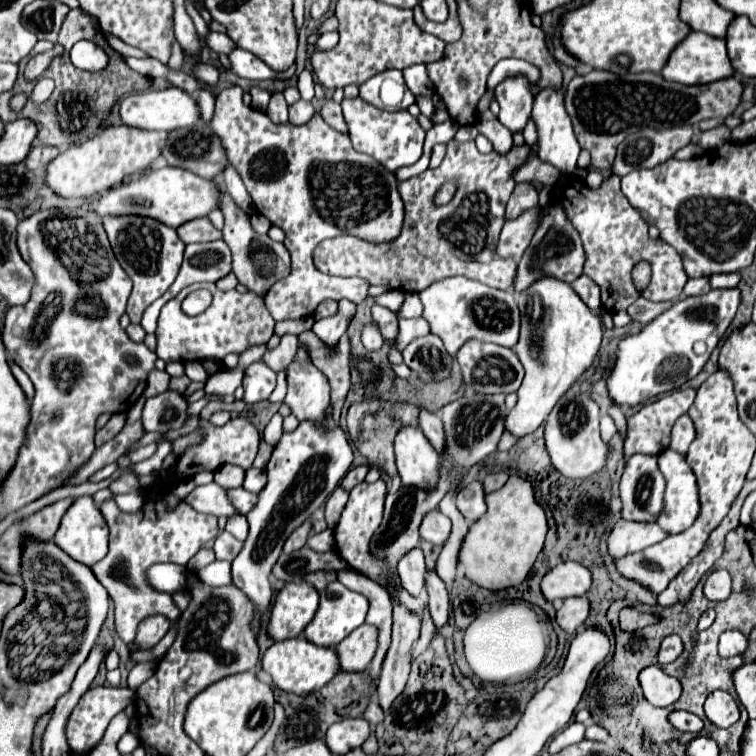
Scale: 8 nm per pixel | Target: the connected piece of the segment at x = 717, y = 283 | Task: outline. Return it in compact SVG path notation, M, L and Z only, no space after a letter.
M740 272L736 274L716 274L710 278L712 282L712 288L736 288L738 282L740 282Z

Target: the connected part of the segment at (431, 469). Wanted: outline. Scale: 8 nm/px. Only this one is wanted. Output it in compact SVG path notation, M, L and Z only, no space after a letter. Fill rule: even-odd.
M402 426L394 438L398 474L404 486L434 488L440 472L438 452L416 426Z

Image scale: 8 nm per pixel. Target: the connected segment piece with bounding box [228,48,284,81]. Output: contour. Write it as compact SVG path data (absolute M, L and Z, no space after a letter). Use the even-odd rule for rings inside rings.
M236 48L229 55L230 71L235 75L249 80L283 79L284 72L275 72L252 53Z

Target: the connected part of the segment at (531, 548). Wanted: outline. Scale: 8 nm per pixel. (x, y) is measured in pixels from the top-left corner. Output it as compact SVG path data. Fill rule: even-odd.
M510 476L500 490L486 494L486 506L486 514L478 518L464 536L458 552L458 566L472 584L484 590L518 586L528 576L538 552L544 546L548 532L546 514L534 498L532 484L520 476Z

